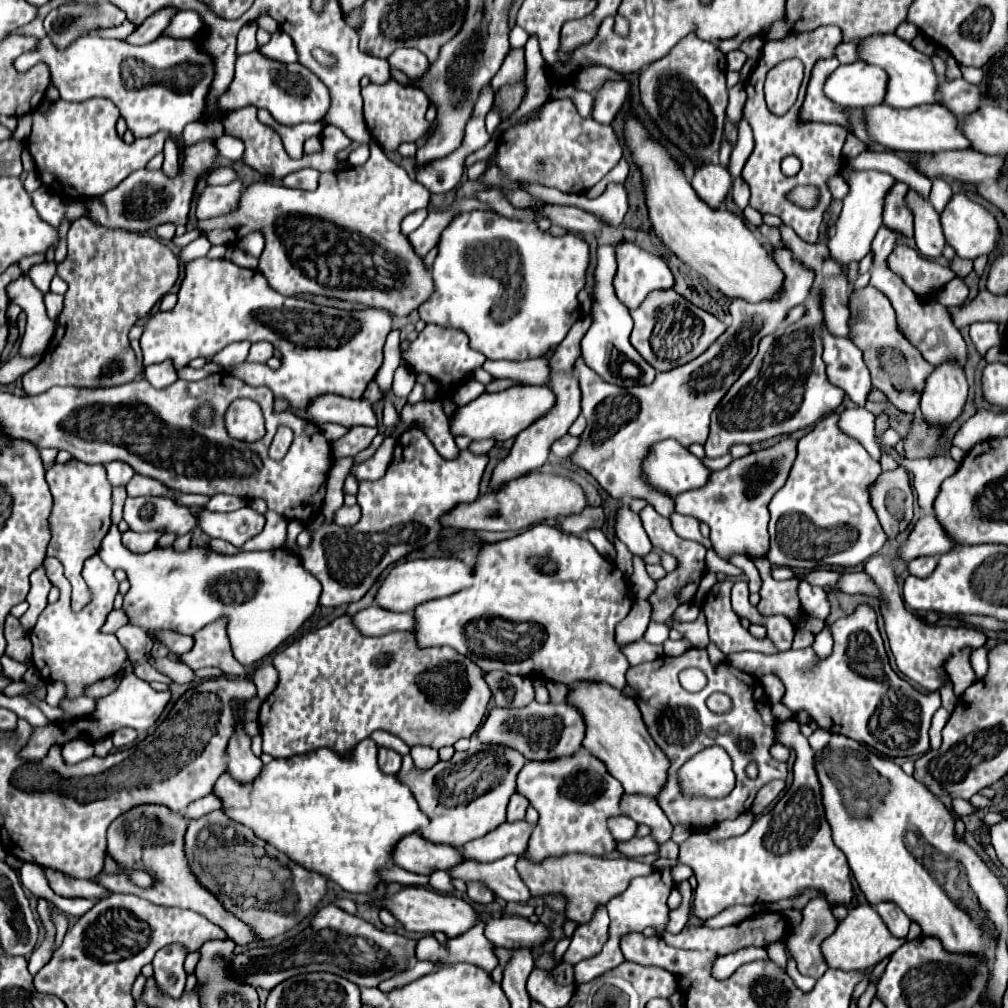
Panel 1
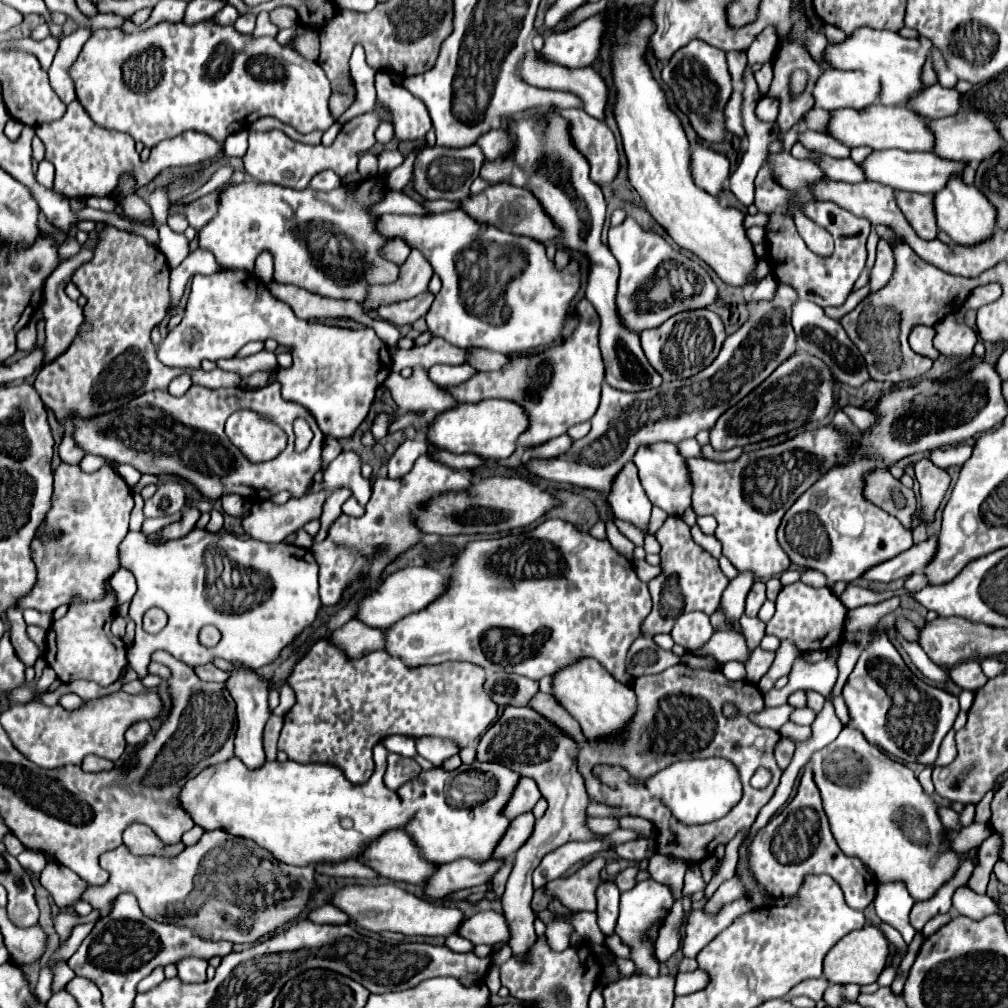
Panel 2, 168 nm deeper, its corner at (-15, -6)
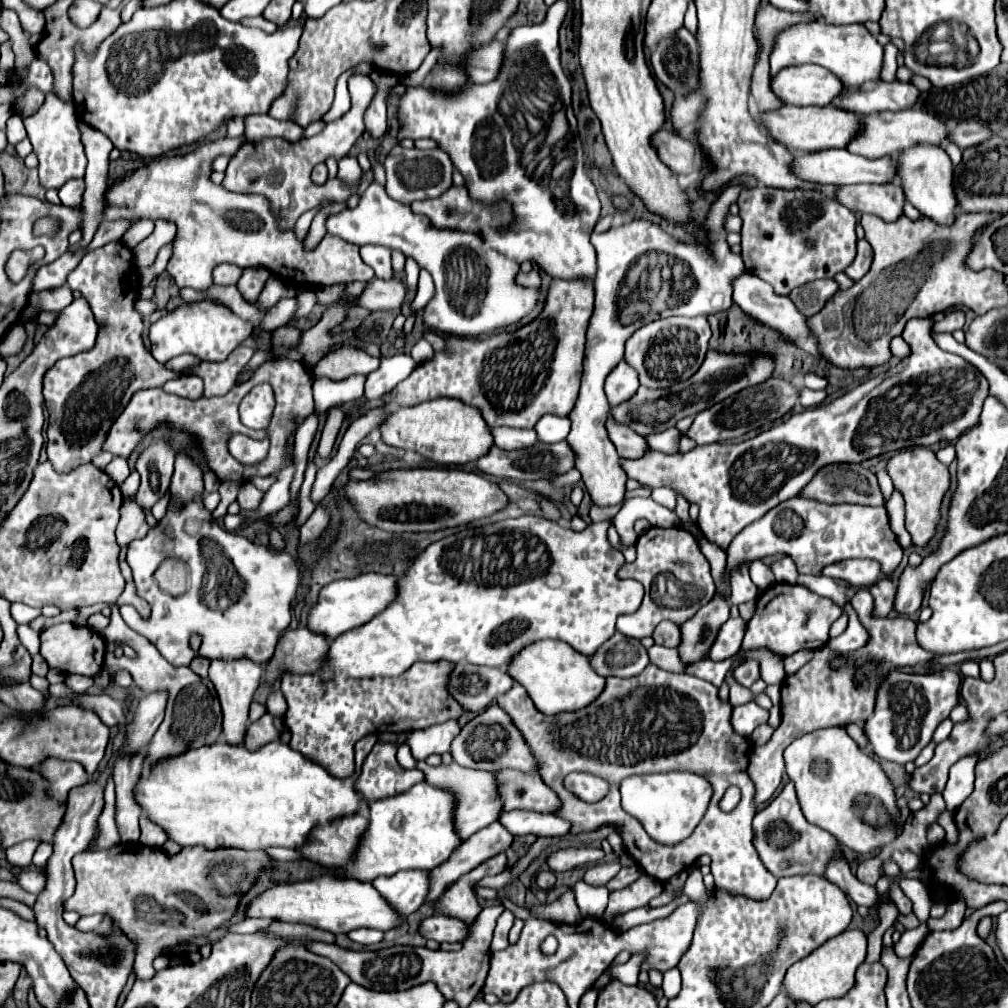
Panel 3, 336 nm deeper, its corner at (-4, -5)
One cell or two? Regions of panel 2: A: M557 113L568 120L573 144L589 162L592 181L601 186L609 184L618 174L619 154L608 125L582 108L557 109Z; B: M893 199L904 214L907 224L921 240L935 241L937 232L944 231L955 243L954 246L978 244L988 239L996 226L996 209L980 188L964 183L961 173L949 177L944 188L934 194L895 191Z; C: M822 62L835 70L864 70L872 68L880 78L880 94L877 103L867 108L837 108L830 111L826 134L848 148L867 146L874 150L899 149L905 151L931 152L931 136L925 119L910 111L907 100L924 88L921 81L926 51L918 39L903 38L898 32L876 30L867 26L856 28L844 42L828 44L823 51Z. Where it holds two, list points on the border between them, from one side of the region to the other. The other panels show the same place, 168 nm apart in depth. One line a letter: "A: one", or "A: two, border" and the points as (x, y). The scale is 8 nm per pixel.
A: one
B: two, border (933, 194), (932, 207), (938, 229)
C: two, border (877, 103), (884, 105), (906, 105)

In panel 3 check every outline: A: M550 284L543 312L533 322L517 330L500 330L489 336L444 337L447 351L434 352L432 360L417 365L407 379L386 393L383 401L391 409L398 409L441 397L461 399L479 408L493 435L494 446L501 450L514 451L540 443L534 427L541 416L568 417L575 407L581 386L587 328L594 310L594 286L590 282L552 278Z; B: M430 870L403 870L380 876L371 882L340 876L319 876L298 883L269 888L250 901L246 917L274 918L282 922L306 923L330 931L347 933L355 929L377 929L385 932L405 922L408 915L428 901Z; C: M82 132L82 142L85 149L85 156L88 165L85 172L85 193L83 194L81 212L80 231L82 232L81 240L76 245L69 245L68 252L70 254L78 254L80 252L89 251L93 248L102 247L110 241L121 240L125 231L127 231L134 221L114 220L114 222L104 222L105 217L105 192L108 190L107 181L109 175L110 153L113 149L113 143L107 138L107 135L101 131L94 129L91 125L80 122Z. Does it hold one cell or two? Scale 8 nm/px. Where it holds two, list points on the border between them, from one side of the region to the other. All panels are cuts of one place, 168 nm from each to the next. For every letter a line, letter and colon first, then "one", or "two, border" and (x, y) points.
A: two, border (490, 428), (504, 425), (514, 428), (533, 429)
B: two, border (371, 882), (376, 890), (406, 917)
C: two, border (103, 222), (96, 229), (86, 250)

